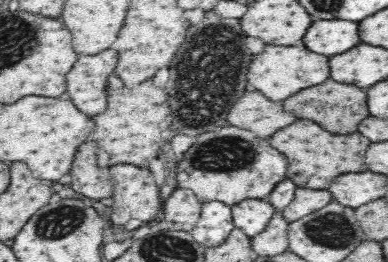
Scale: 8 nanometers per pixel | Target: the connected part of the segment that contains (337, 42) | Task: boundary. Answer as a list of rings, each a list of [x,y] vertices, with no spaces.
[[[321,19],[309,27],[303,43],[313,53],[339,55],[359,45],[361,39],[355,23],[345,19]]]

